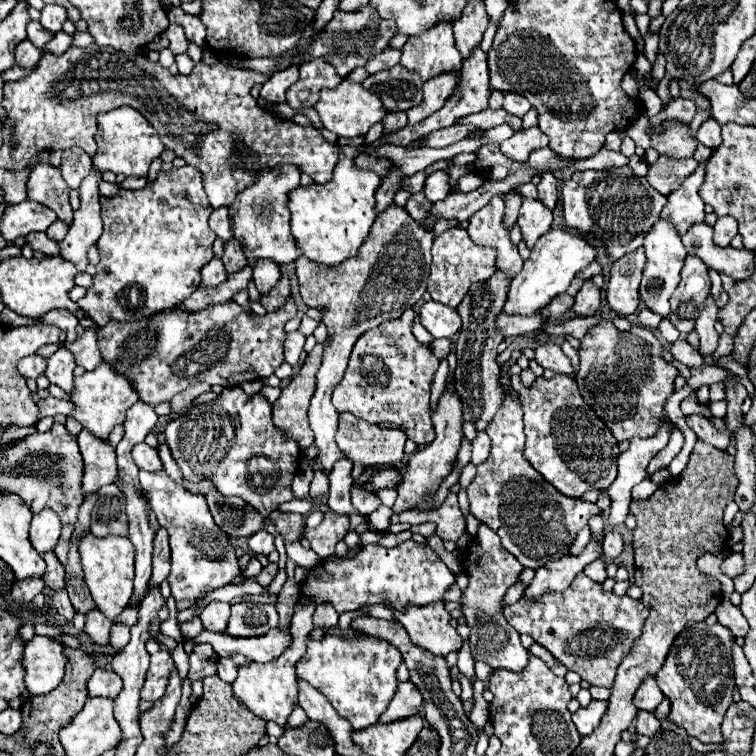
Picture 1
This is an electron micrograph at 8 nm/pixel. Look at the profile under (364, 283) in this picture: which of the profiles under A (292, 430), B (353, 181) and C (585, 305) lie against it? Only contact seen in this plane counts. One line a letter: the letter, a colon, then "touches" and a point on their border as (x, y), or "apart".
A: touches (313, 394)
B: touches (346, 259)
C: apart

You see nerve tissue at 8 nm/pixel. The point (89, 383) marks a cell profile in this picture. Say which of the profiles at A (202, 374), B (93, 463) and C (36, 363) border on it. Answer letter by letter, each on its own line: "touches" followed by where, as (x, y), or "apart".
A: touches (124, 376)
B: touches (95, 435)
C: apart

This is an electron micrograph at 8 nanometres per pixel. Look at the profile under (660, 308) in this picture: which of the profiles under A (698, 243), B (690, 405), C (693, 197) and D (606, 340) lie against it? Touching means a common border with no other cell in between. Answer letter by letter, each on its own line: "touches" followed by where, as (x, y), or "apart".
A: touches (683, 246)
B: apart
C: touches (674, 225)
D: apart

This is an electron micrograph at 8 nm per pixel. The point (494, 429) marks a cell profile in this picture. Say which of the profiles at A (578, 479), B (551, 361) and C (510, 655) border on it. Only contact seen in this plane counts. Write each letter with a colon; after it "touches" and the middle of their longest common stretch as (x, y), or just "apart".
A: touches (533, 466)
B: apart
C: touches (503, 544)

